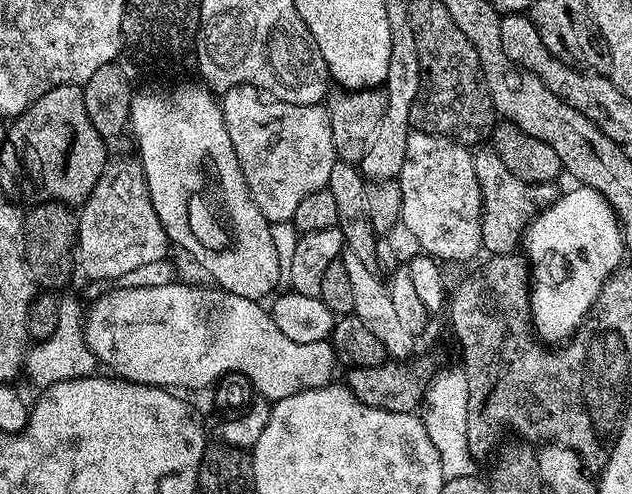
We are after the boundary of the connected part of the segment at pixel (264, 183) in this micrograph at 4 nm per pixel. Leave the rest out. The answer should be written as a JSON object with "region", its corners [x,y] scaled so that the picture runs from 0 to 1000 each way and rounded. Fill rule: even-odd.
{"region":[[[397,170],[356,180],[350,188],[348,209],[354,247],[361,255],[361,279],[367,279],[373,320],[405,417],[411,417],[418,441],[429,455],[464,447],[468,417],[475,417],[478,403],[521,374],[525,336],[532,330],[525,247],[514,217],[509,211],[457,211],[448,202],[416,198]]]}

